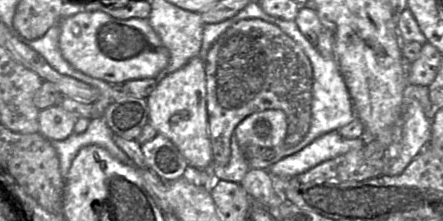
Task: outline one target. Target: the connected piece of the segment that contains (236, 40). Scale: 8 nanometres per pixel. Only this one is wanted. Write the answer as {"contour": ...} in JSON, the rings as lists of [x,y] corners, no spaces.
{"contour":[[[261,19],[240,20],[229,27],[214,42],[205,60],[206,101],[208,133],[212,148],[213,162],[226,165],[230,160],[230,138],[236,126],[247,116],[268,110],[278,109],[287,116],[285,143],[296,144],[306,135],[311,122],[313,90],[313,69],[303,49],[275,24]]]}

